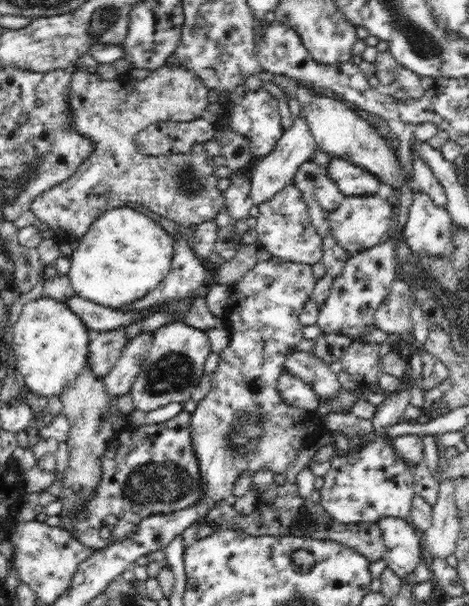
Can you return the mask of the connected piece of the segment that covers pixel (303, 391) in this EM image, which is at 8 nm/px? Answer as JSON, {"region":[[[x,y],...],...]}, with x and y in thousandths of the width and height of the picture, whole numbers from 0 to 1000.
{"region":[[[599,609],[591,629],[593,647],[608,665],[631,668],[635,675],[674,680],[684,657],[663,642],[657,632],[616,616],[610,609]]]}

